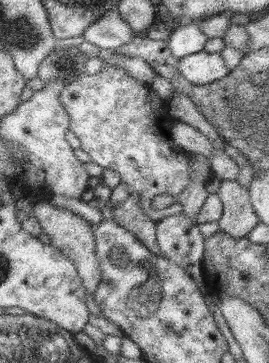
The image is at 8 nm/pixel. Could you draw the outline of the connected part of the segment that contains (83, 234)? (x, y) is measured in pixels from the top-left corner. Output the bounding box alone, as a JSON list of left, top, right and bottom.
[33,200,102,293]

